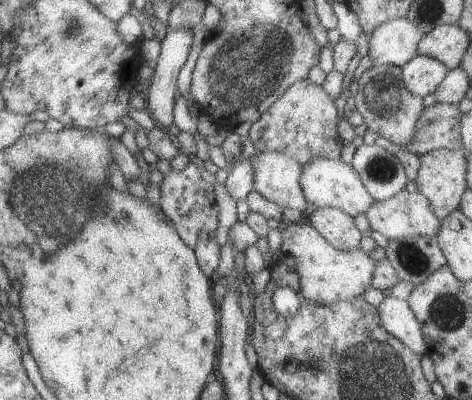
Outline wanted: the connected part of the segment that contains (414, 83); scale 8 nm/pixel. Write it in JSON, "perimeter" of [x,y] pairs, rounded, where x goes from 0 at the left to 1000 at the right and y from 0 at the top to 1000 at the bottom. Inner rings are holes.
{"perimeter":[[[888,135],[856,168],[856,200],[862,218],[888,243],[924,233],[930,215],[949,195],[953,168],[917,140]]]}

